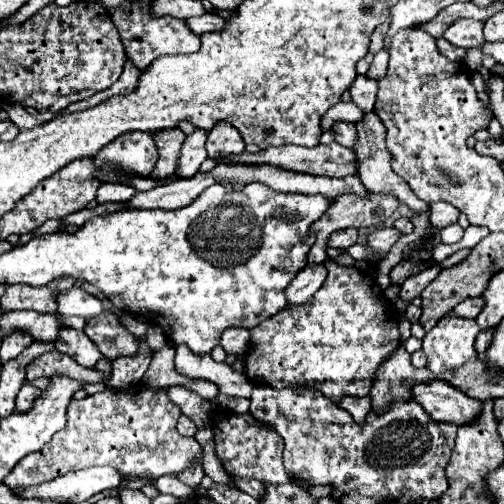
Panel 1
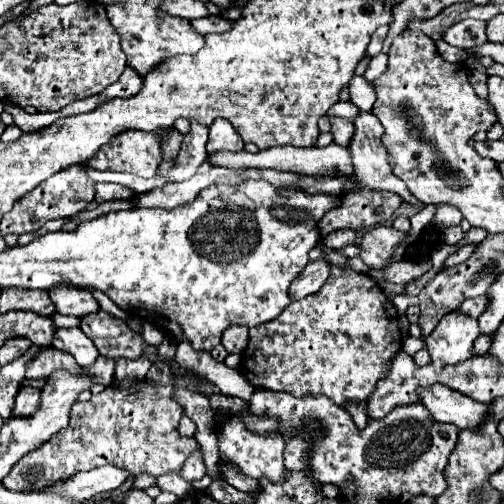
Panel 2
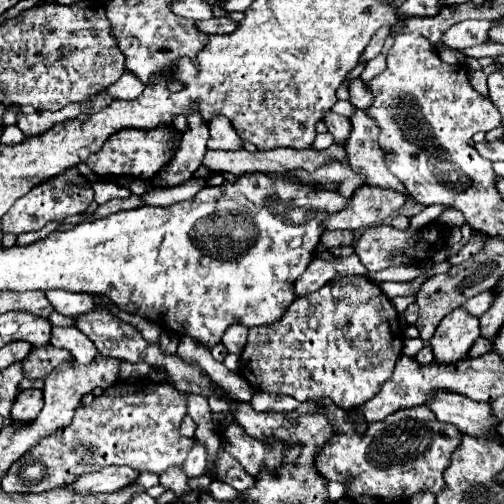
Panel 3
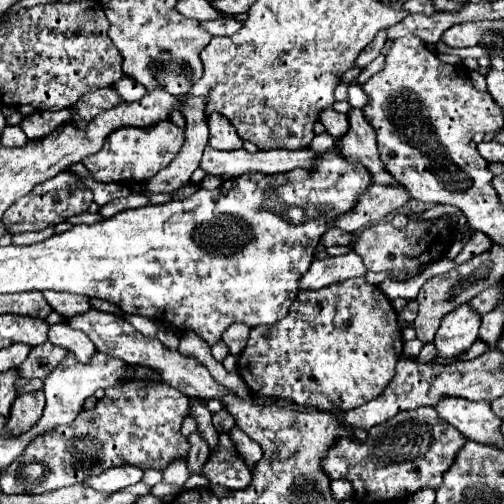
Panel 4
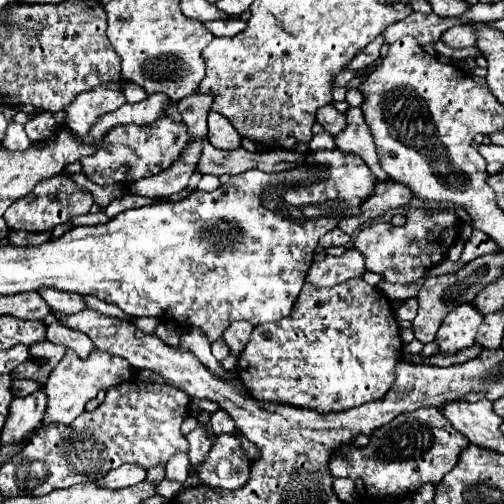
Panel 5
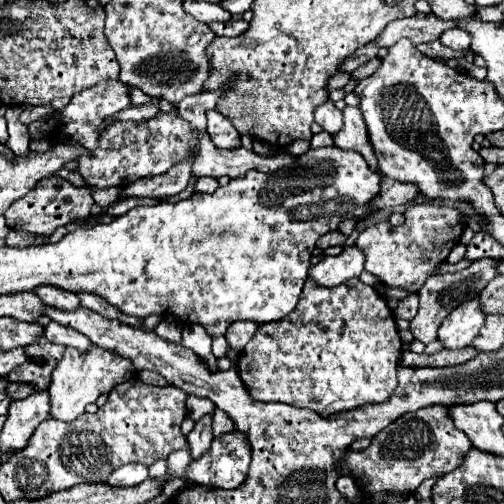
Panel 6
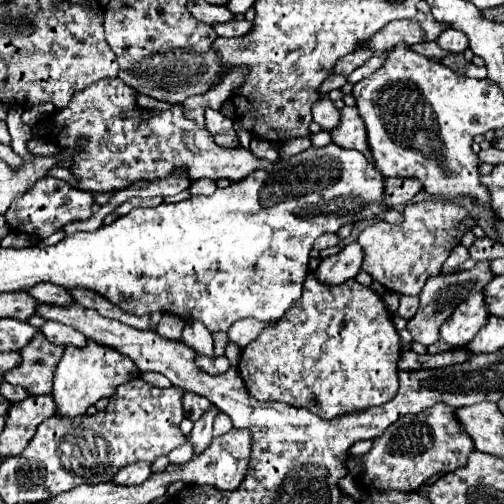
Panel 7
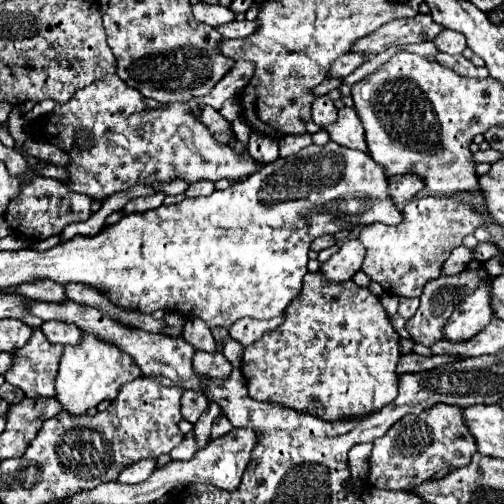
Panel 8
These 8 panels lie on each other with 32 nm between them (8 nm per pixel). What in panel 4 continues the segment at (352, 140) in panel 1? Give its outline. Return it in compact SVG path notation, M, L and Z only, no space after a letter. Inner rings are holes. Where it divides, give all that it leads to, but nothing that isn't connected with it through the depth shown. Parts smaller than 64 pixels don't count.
M324 110L324 112L320 112L320 118L318 118L322 124L324 124L324 128L326 128L326 132L328 134L332 134L336 140L340 138L340 136L344 136L344 132L348 130L348 120L346 120L346 114L340 114L340 112L336 112L336 110Z

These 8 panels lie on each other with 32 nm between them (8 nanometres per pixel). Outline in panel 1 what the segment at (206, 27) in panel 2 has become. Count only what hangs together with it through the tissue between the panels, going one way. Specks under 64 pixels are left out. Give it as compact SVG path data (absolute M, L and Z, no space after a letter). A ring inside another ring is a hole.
M204 14L204 16L198 16L198 18L186 20L186 24L188 24L188 28L192 28L192 32L206 34L206 32L218 32L218 30L222 30L226 22L218 14Z

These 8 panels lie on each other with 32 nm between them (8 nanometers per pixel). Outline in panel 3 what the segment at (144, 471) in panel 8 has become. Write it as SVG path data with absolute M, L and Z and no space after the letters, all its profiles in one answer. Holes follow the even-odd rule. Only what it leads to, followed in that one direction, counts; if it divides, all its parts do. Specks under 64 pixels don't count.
M108 466L100 472L90 472L88 476L82 476L72 486L76 488L76 492L116 492L128 484L134 484L138 476L140 472L130 466Z

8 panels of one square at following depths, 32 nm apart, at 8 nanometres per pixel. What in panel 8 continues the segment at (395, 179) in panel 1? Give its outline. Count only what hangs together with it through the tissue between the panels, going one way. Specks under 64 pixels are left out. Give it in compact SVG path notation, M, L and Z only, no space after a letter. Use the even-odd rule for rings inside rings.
M344 106L342 110L338 110L338 120L330 126L324 126L324 130L328 132L330 140L334 140L346 148L356 148L356 150L366 152L364 128L362 128L360 118L356 116L354 108Z

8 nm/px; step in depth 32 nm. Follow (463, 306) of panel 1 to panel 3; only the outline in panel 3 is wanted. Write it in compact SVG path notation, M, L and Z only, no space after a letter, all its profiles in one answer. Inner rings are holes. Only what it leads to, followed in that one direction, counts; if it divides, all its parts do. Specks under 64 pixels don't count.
M486 290L486 292L482 292L482 294L478 294L478 296L470 298L470 300L466 300L464 308L468 312L472 312L474 316L482 316L492 306L492 302L494 302L494 292Z

